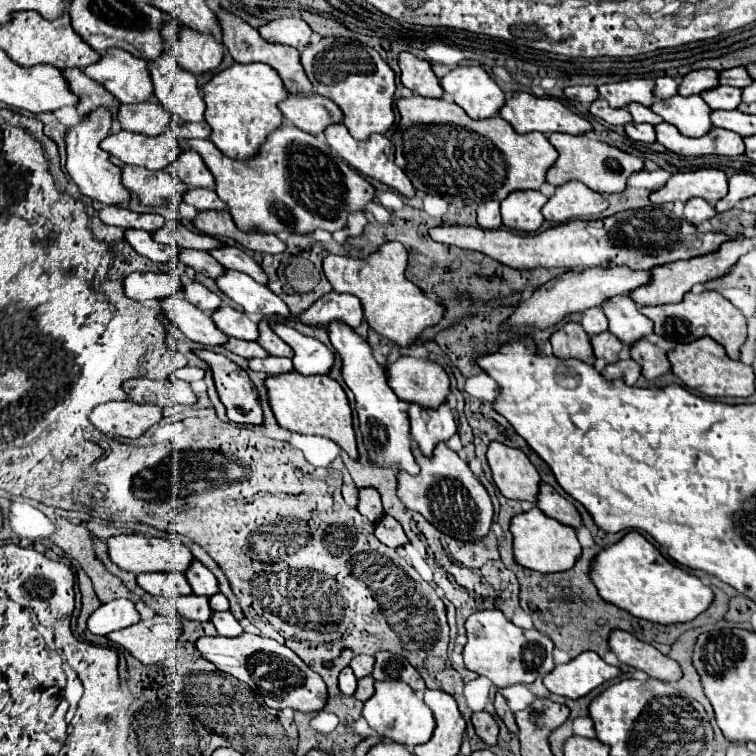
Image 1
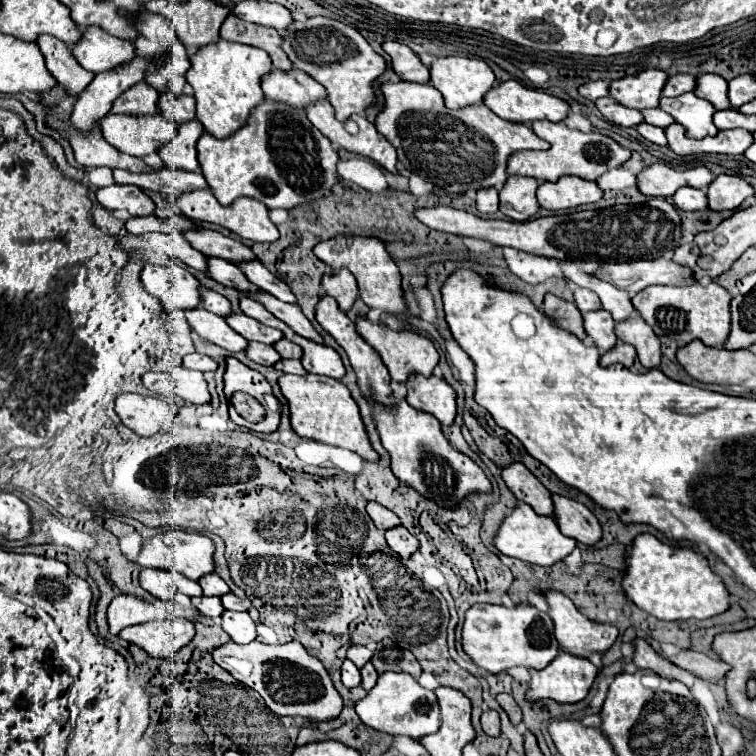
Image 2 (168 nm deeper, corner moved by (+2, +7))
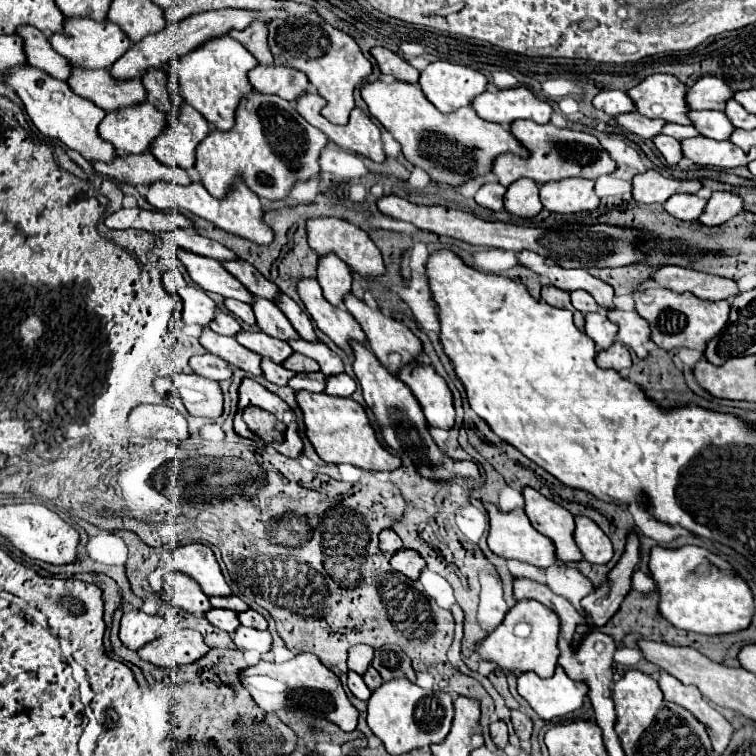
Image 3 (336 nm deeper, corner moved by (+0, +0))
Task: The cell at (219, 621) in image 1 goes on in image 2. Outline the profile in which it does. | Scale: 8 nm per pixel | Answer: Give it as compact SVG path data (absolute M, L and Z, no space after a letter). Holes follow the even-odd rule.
M225 610L221 614L221 628L237 644L247 644L247 642L255 640L255 636L257 636L255 622L251 620L251 616L247 612L231 612L231 610Z

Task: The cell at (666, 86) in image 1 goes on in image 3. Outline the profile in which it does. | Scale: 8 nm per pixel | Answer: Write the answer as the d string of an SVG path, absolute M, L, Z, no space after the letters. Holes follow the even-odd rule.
M701 77L687 93L687 103L691 109L713 109L713 111L725 111L725 103L733 99L735 91L719 81L717 77Z

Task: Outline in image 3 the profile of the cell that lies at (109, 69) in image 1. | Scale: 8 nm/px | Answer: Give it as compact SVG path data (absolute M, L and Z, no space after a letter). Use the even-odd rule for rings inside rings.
M69 17L63 23L63 33L49 35L49 43L73 65L89 65L89 69L111 67L129 47L131 41L121 31L117 23L107 21L91 21L91 17Z

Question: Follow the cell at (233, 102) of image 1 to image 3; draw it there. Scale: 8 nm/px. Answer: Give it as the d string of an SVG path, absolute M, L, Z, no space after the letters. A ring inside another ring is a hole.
M221 35L213 37L201 47L193 49L187 55L179 55L173 61L171 77L177 83L179 95L189 101L213 127L231 129L235 123L235 109L247 93L253 91L247 81L247 69L253 69L257 61L253 61L251 53L233 37Z

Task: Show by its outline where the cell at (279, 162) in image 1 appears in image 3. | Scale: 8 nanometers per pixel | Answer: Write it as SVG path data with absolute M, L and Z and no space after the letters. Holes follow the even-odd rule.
M249 93L235 111L235 125L229 131L211 129L197 145L195 169L201 183L213 197L225 197L233 179L241 175L247 187L263 199L285 199L297 179L311 179L319 173L319 153L327 145L327 137L299 117L295 103L277 95Z

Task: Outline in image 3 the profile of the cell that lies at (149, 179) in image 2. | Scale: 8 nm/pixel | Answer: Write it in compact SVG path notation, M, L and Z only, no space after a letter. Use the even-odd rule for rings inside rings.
M143 151L139 155L117 155L113 161L103 163L103 161L91 161L95 171L111 177L125 181L129 185L141 187L149 185L151 181L175 181L179 185L191 183L187 171L183 169L171 169L169 165L163 165L153 157L151 151Z

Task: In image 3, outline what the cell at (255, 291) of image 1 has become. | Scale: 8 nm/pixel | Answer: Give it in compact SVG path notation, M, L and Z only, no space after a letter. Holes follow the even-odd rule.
M289 341L289 345L293 347L293 351L305 355L305 357L311 357L315 359L319 365L321 365L321 373L327 375L327 377L333 377L333 375L339 375L343 373L343 361L337 353L333 353L325 343L315 343L311 345L309 341Z

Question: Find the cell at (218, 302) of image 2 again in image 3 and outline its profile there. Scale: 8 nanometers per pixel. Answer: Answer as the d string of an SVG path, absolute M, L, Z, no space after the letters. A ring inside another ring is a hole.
M217 311L215 321L211 321L209 327L211 327L211 331L215 331L219 335L227 335L227 337L235 337L241 331L239 321L231 313L223 313L223 311Z

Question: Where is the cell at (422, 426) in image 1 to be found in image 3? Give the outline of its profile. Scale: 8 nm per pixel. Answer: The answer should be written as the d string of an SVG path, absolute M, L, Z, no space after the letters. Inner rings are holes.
M413 361L411 365L403 365L397 377L413 391L429 425L435 425L441 429L453 427L453 421L455 421L453 395L445 379L437 375L431 365Z

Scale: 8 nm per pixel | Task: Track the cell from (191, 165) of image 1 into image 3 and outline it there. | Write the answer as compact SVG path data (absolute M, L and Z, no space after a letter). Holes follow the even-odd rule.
M181 101L167 129L153 139L151 153L165 165L191 169L195 165L195 149L207 133L209 123L203 119L203 115L187 101Z

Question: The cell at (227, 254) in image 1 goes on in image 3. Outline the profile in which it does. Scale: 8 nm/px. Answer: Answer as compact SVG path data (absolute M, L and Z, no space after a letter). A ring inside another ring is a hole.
M279 293L277 305L279 305L279 309L287 315L287 319L291 321L291 325L295 327L295 331L299 333L301 339L311 341L311 343L317 343L317 341L319 341L319 337L317 337L315 331L313 331L313 325L311 325L311 321L309 321L309 317L301 311L301 307L299 307L293 299L289 299L287 295Z

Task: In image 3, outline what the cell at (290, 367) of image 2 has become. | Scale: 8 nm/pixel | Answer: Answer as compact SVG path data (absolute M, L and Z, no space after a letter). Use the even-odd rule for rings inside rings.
M297 373L291 381L289 387L293 391L313 391L313 393L323 393L325 391L325 377L323 373Z

